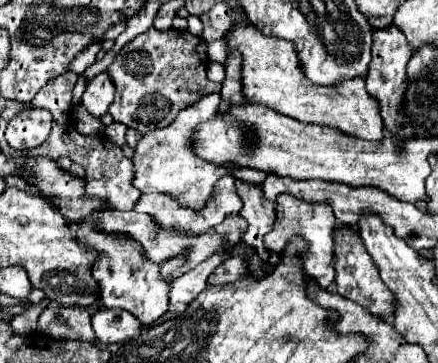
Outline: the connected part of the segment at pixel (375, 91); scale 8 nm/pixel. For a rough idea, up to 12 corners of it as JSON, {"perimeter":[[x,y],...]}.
{"perimeter":[[399,29],[373,33],[367,91],[387,131],[403,141],[403,91],[411,47]]}

